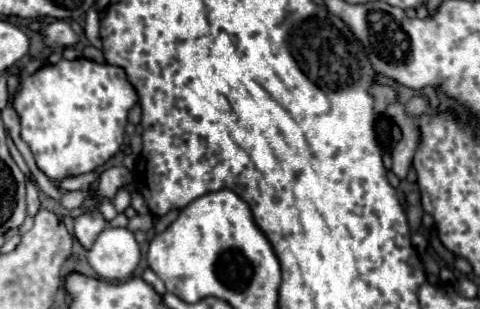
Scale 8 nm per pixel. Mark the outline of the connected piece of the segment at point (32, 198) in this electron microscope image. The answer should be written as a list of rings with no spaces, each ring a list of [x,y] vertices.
[[[28,181],[28,195],[26,195],[26,203],[28,203],[28,213],[34,215],[40,207],[40,201],[38,201],[38,187],[34,181]]]

